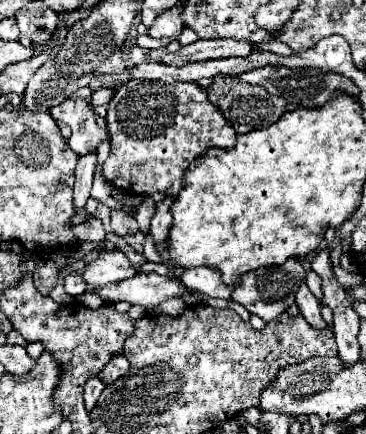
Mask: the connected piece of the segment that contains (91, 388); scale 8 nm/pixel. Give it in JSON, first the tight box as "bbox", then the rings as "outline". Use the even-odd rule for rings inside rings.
{"bbox":[84,377,104,411],"outline":[[[90,377],[86,381],[86,385],[84,385],[84,403],[86,403],[86,409],[88,411],[94,409],[96,401],[98,401],[98,397],[102,393],[102,389],[104,389],[104,383],[98,377]]]}

